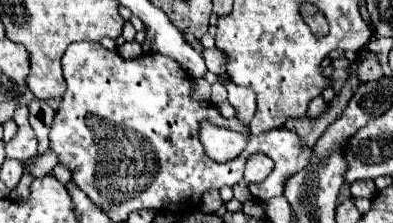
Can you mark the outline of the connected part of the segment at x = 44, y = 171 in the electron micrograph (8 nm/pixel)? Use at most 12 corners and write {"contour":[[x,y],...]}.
{"contour":[[52,150],[28,160],[34,178],[48,176],[56,164]]}

